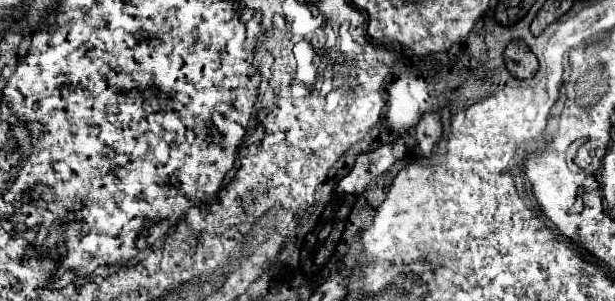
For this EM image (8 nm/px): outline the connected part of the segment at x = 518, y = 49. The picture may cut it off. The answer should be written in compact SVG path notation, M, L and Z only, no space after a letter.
M511 40L505 48L505 66L509 74L517 80L529 80L539 70L539 60L523 40Z

